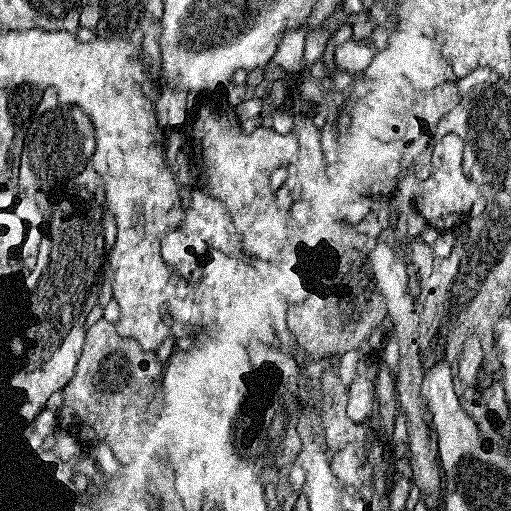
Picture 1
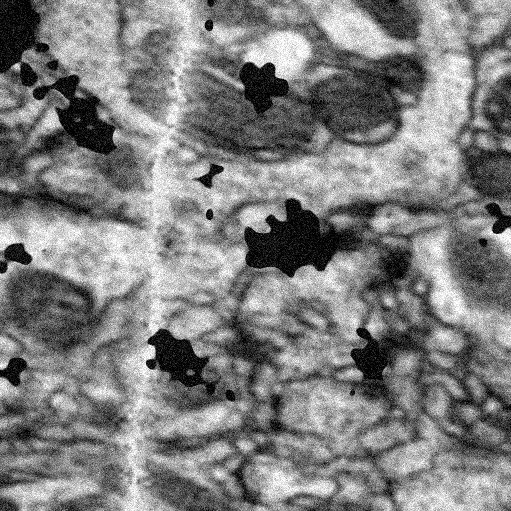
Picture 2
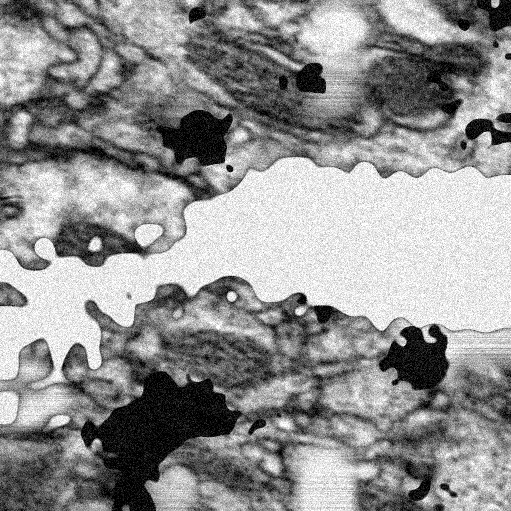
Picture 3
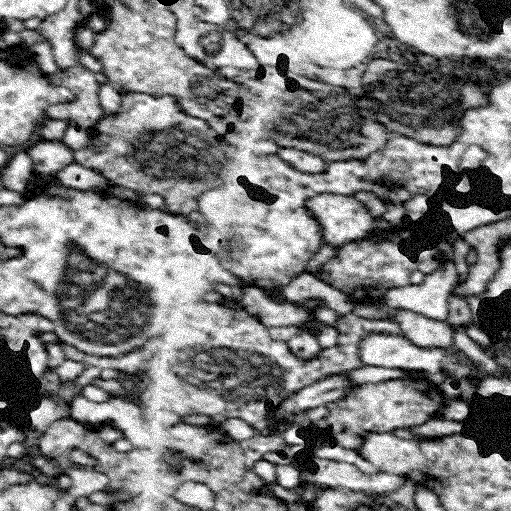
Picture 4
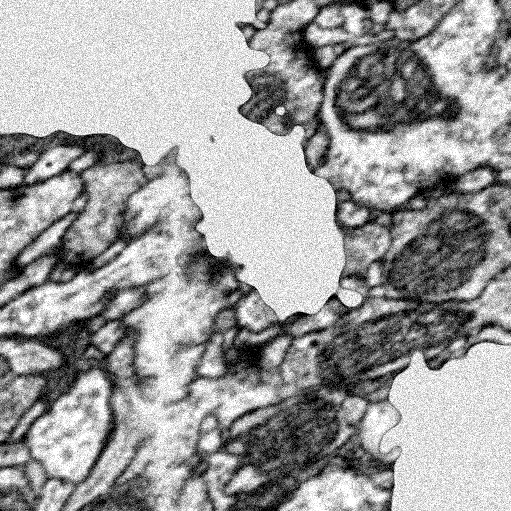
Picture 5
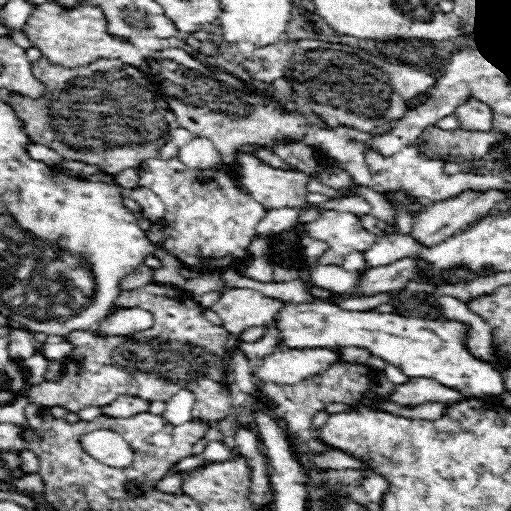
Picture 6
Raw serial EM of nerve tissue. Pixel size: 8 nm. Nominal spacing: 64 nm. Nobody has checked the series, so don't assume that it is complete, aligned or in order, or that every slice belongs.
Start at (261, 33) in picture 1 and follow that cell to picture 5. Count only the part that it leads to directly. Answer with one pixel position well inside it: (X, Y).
(65, 439)

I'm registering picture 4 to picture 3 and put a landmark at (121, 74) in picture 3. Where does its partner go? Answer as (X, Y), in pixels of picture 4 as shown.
(121, 114)

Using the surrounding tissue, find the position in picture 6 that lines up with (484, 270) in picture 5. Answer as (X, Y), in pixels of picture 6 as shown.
(85, 78)

